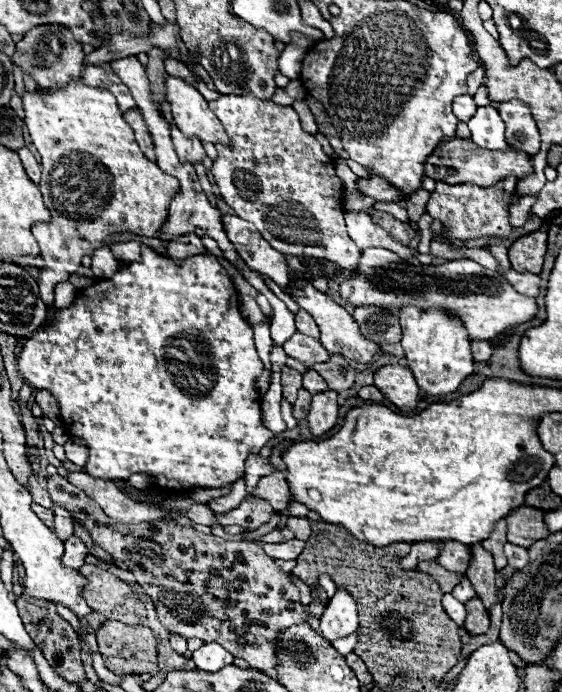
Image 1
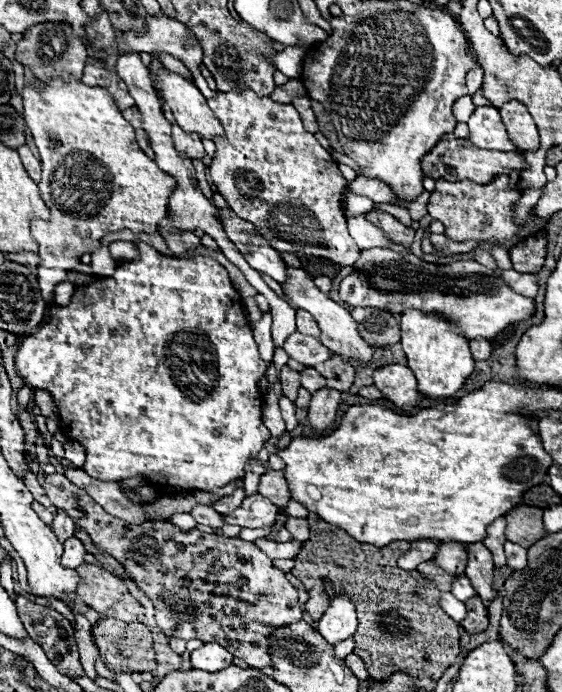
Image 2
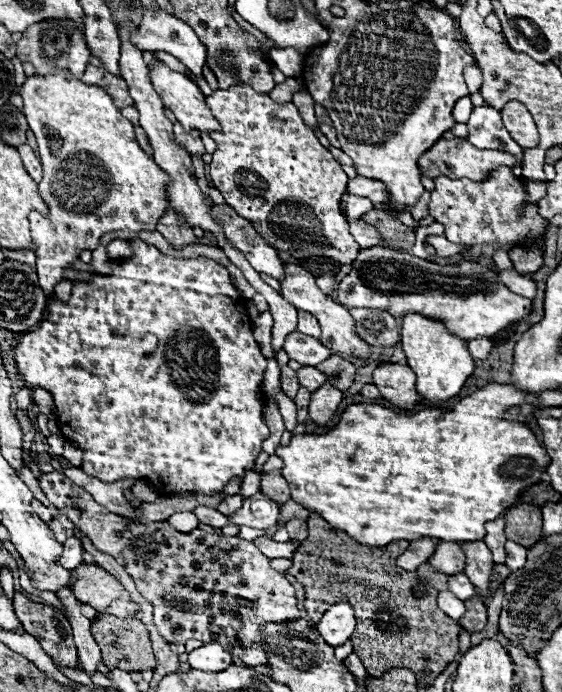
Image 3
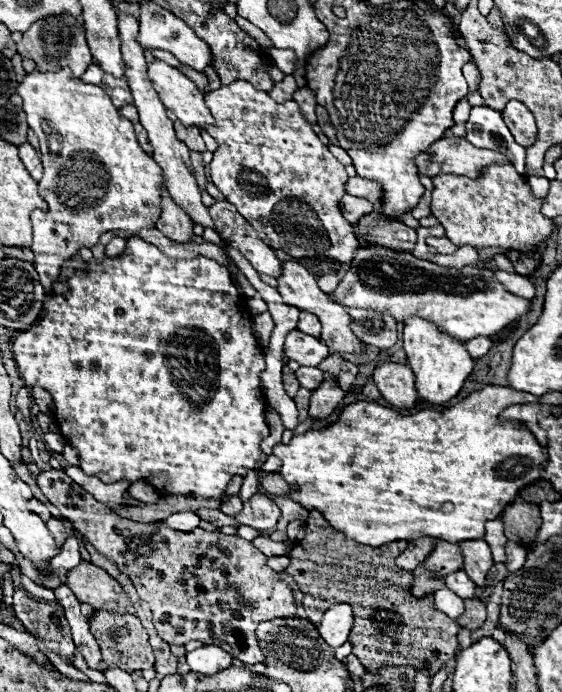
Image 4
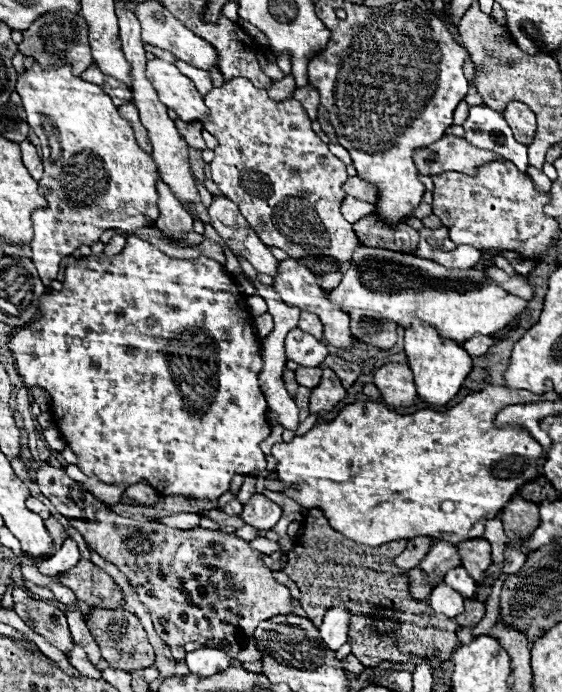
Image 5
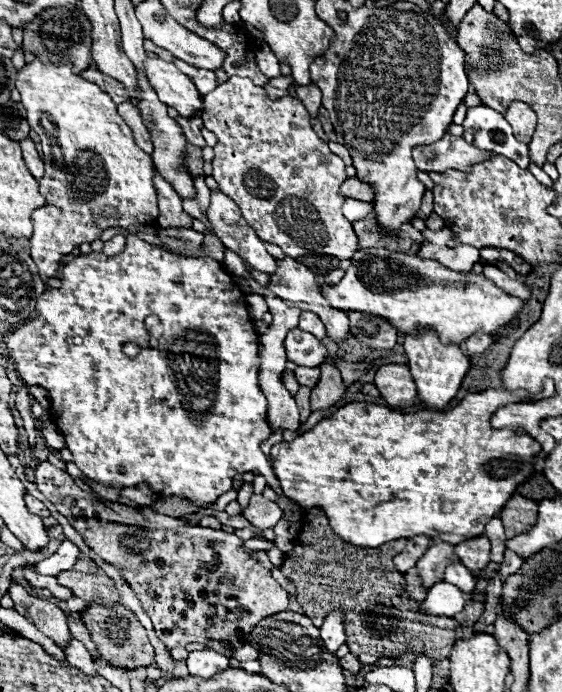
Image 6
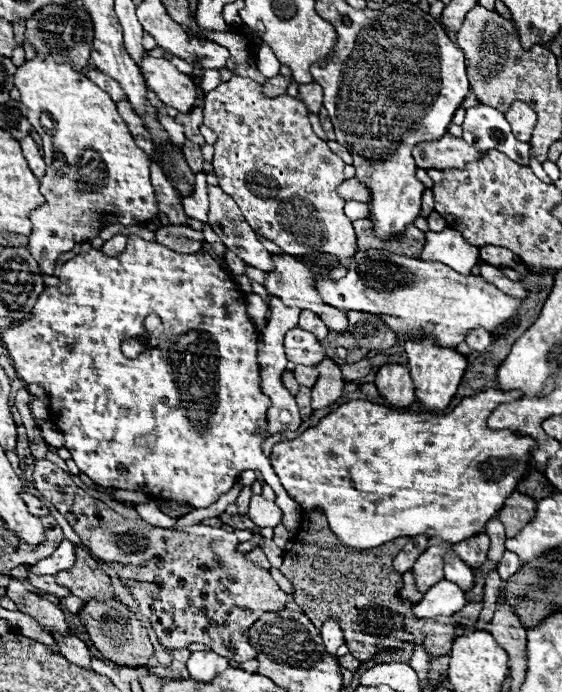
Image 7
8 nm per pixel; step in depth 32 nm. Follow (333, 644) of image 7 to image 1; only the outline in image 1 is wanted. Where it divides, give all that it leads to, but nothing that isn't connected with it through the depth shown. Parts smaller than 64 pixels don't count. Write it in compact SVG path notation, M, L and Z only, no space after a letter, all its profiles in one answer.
M338 588L320 618L322 636L332 642L352 634L356 628L358 628L356 600L344 588Z

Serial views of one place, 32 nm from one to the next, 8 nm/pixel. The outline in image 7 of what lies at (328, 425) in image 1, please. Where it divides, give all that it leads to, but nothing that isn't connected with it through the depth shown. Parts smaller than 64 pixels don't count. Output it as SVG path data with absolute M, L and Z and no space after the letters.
M324 358L316 368L320 376L318 382L312 386L312 410L334 404L344 392L344 380L338 364L334 364L330 358Z

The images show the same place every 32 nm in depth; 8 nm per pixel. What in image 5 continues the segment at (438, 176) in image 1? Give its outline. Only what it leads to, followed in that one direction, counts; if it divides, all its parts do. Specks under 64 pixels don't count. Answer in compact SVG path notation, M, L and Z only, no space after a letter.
M444 136L430 144L430 148L416 150L414 154L418 172L426 176L434 176L438 172L466 172L472 176L478 164L488 164L490 160L502 160L502 156L492 150L480 150L458 136Z

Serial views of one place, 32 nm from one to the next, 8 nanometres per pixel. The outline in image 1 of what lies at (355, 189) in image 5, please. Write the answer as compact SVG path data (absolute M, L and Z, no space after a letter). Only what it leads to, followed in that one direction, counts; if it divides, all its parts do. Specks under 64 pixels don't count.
M370 178L370 180L358 180L358 188L362 190L364 196L374 198L376 202L400 202L404 200L402 192L396 192L394 186L390 186L390 182L382 180L382 178Z

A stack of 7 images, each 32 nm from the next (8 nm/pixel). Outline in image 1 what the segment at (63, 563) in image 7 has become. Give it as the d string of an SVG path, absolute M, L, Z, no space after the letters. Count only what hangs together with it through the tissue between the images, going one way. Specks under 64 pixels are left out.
M70 536L64 542L64 546L66 546L66 552L62 556L62 562L66 566L70 566L70 568L80 568L84 564L84 558L90 554L88 548L84 546L84 542L80 538L76 538L76 536Z

